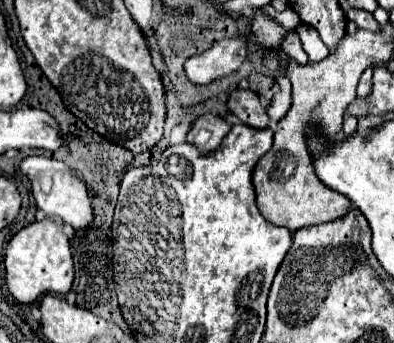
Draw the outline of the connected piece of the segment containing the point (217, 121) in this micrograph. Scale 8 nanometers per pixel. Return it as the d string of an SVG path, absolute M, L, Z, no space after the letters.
M204 114L204 116L200 116L200 118L194 122L192 130L188 132L188 142L196 144L196 136L198 136L202 130L208 132L208 140L200 142L198 148L200 148L202 152L212 152L212 150L216 150L216 148L220 146L220 142L224 140L224 136L230 132L230 124L228 124L222 116Z

